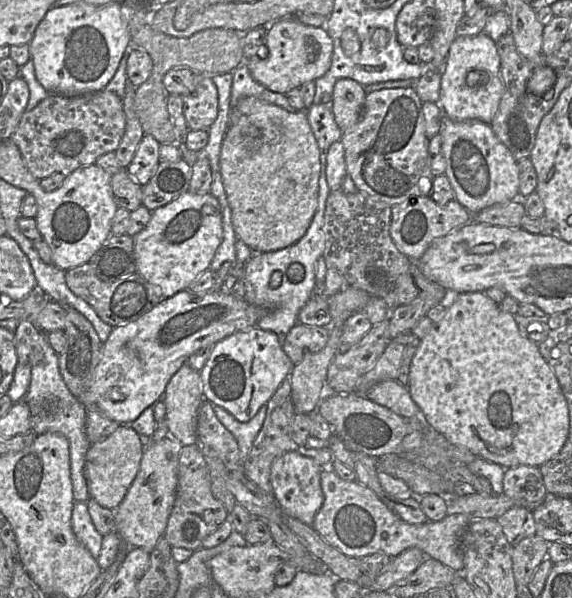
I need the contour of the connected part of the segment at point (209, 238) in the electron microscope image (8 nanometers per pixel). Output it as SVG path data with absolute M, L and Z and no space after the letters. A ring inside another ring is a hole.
M186 192L169 204L152 211L147 226L132 236L137 273L158 286L164 298L189 289L206 270L223 240L222 211L211 194Z

